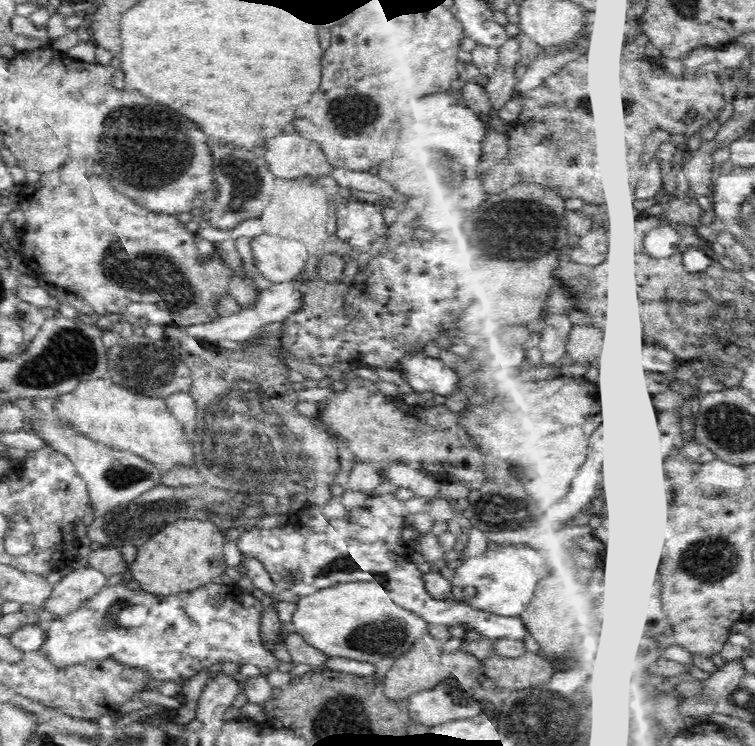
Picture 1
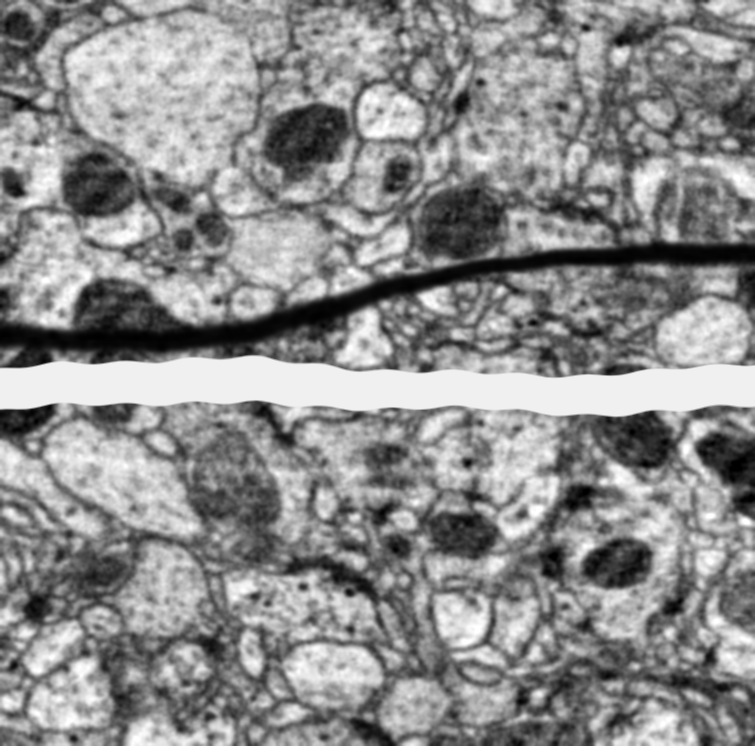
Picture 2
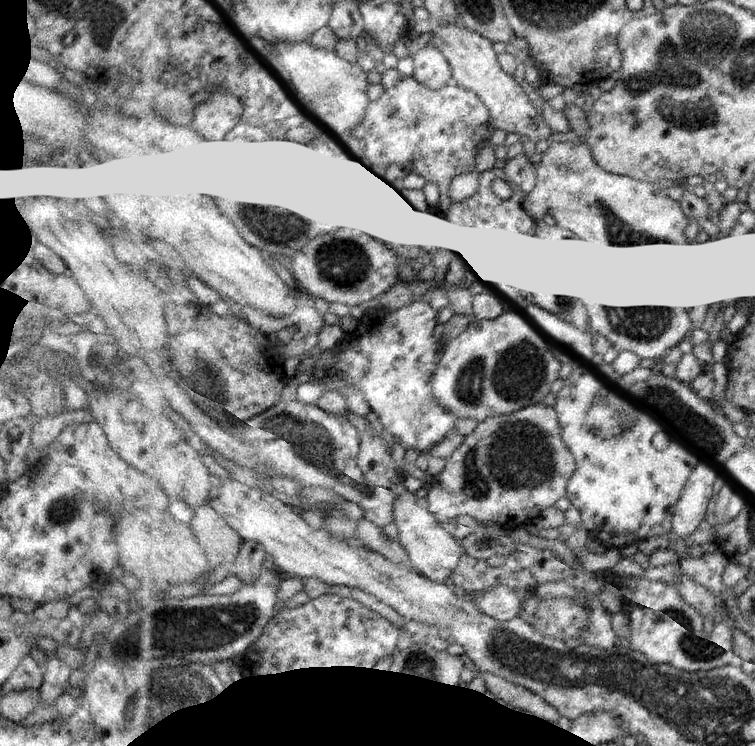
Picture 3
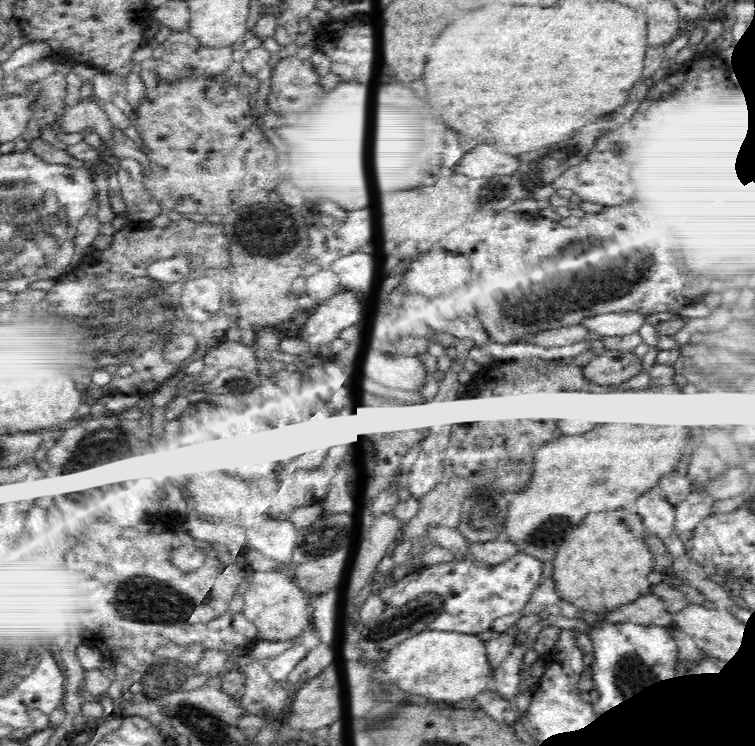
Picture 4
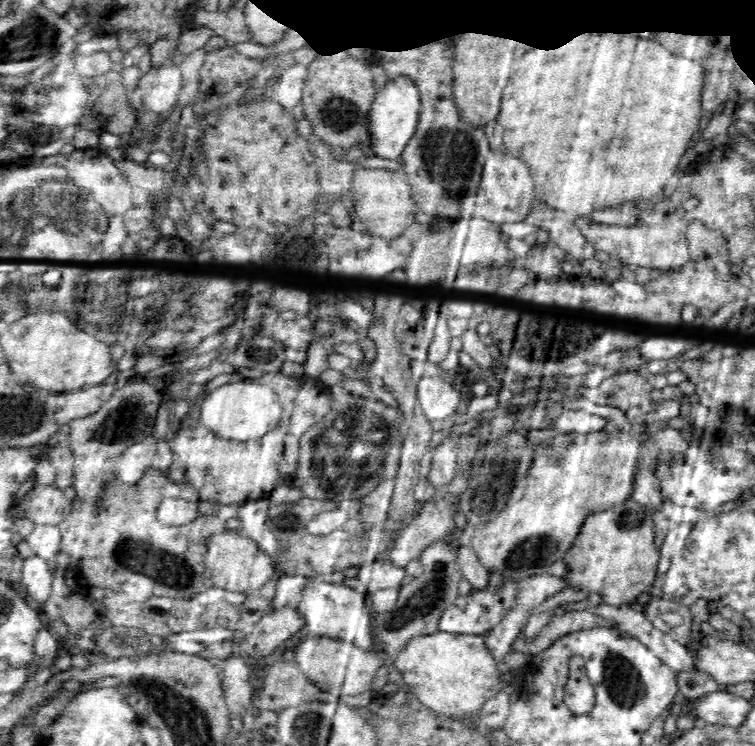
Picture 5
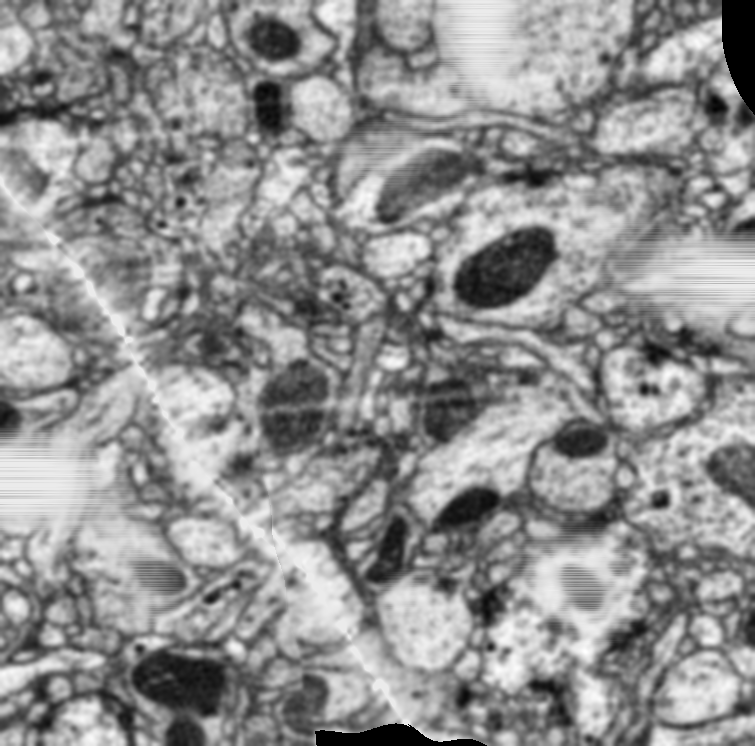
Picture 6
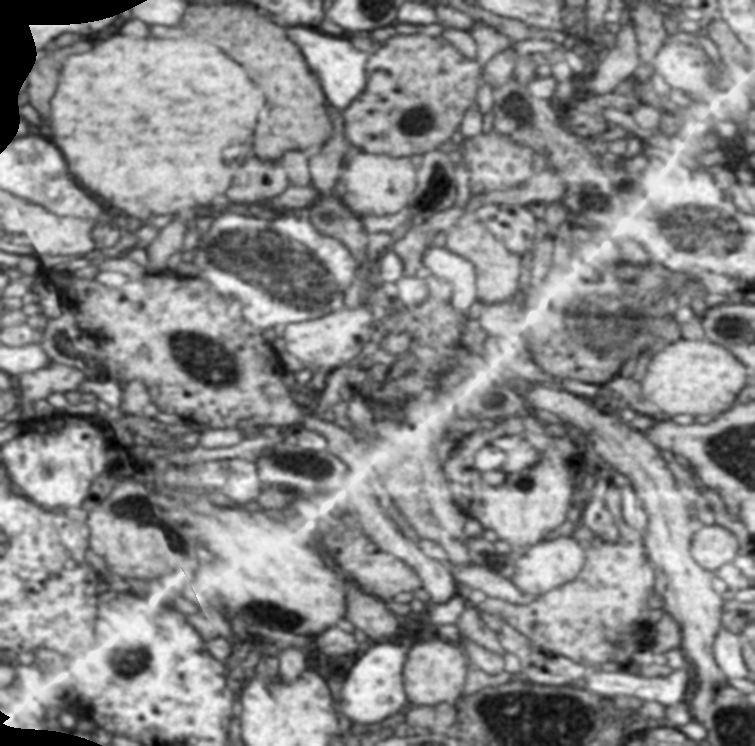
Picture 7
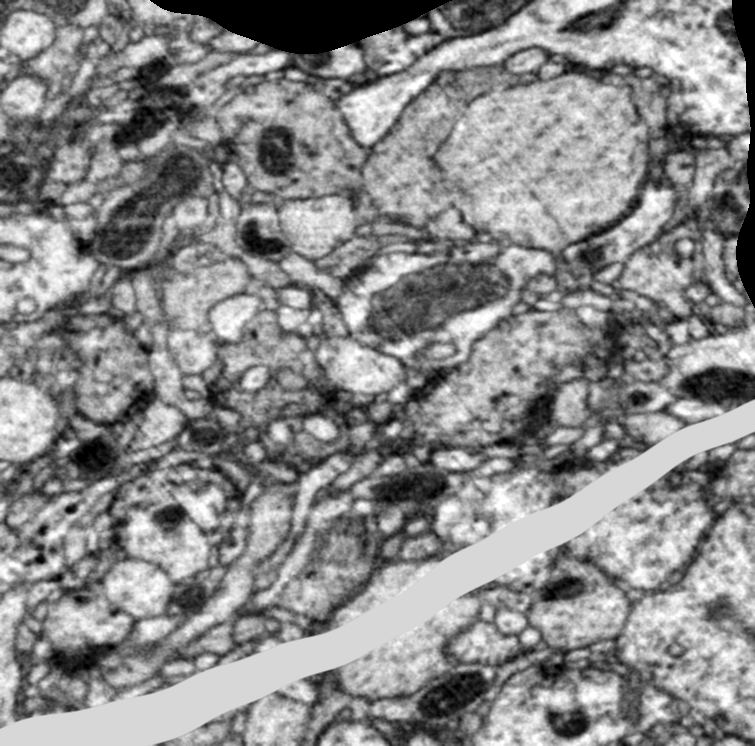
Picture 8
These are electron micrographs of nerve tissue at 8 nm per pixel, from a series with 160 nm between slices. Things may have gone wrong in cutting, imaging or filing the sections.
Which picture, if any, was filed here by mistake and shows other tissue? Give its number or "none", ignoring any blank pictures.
3

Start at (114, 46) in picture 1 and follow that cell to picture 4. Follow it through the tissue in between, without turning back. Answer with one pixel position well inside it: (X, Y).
(664, 23)

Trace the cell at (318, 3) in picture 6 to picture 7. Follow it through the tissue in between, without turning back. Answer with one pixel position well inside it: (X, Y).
(341, 68)

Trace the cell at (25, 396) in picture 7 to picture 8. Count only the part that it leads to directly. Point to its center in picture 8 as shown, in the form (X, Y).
(658, 428)

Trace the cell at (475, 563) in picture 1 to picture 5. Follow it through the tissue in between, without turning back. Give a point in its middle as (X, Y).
(330, 610)

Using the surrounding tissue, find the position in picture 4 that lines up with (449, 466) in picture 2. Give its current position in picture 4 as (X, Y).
(329, 471)

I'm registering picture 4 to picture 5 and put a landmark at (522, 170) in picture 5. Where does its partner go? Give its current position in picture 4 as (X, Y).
(455, 140)

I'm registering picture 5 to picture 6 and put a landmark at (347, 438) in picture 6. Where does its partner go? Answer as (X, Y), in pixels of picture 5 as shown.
(392, 490)

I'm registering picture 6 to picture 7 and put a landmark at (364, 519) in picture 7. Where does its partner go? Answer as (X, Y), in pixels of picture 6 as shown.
(347, 434)

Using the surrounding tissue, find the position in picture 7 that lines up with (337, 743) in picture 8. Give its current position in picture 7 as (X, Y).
(375, 686)

